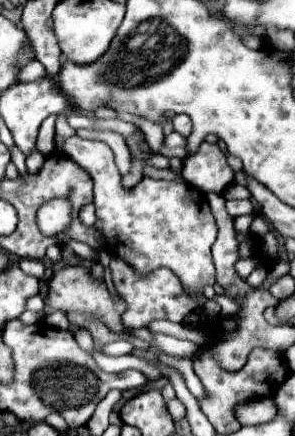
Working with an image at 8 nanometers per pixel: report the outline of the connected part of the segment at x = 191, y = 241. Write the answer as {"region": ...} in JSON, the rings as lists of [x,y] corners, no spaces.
{"region":[[[73,135],[64,140],[62,148],[95,182],[95,228],[105,240],[105,252],[123,258],[137,274],[153,272],[151,266],[157,266],[157,254],[161,254],[157,268],[173,270],[189,296],[203,294],[203,286],[215,282],[211,246],[217,236],[217,224],[203,192],[189,188],[183,180],[155,178],[143,178],[135,188],[127,190],[121,184],[113,150],[105,142]]]}

